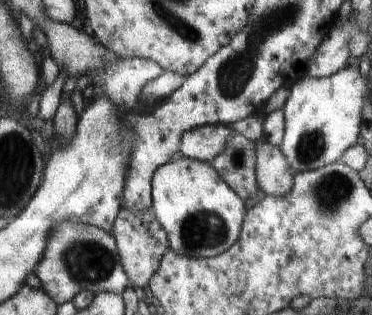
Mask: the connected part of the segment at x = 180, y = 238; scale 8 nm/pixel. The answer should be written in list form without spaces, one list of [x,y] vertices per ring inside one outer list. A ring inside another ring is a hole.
[[[174,156],[152,178],[152,211],[164,226],[170,248],[187,258],[208,259],[225,253],[241,236],[245,202],[209,164]]]

